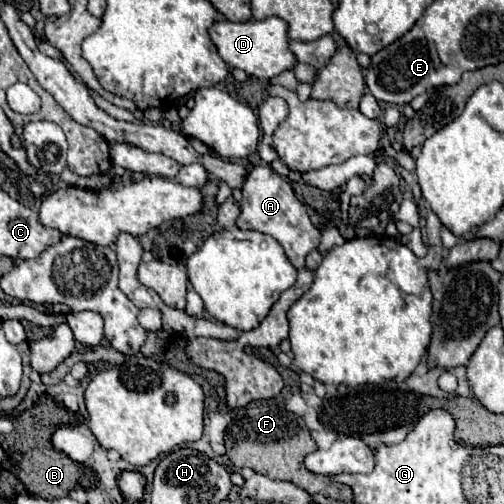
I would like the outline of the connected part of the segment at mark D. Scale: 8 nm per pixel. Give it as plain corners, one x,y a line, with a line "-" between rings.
266,18
266,20
248,20
248,22
228,22
218,20
210,30
210,38
218,48
218,54
226,60
230,68
240,68
248,76
270,80
286,70
294,70
296,56
290,50
288,24
282,18

